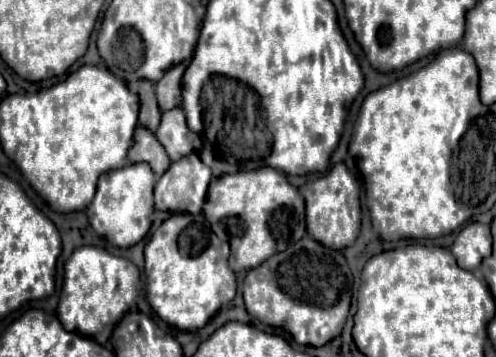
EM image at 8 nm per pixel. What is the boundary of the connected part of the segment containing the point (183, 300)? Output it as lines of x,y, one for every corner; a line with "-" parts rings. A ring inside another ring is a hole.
175,213
163,221
163,225
151,235
145,245
145,277
147,277
147,301
155,313
165,319
171,327
181,331
197,331
219,311
223,303
235,297
235,273
227,265
230,245
221,241
213,231
209,235
207,247
199,255
181,255
177,249
177,235
191,223
205,223
205,219
195,219
189,213

